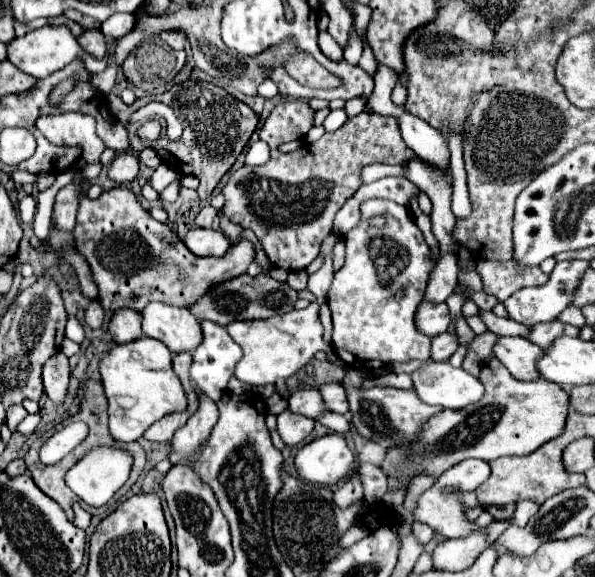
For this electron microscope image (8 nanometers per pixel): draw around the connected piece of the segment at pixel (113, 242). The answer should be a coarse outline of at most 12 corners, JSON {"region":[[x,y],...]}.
{"region":[[124,186],[80,190],[74,240],[110,312],[188,306],[244,274],[194,256]]}

